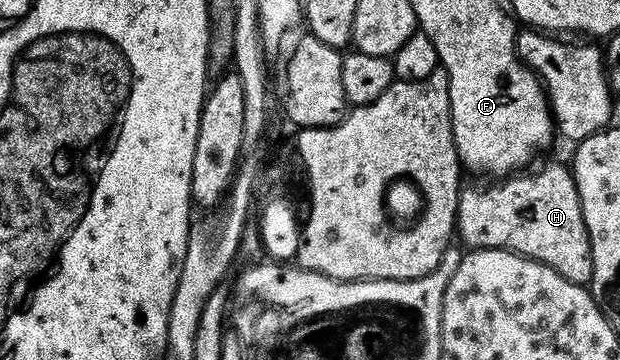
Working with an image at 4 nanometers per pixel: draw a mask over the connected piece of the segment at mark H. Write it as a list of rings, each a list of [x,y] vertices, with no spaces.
[[[546,162],[539,170],[526,173],[518,172],[490,184],[494,186],[470,186],[467,190],[465,187],[459,193],[456,234],[462,237],[461,245],[476,250],[510,250],[513,254],[523,254],[552,268],[564,276],[564,280],[586,286],[592,276],[592,248],[571,167]]]

